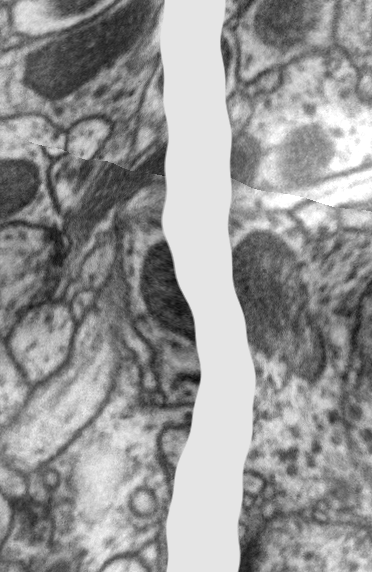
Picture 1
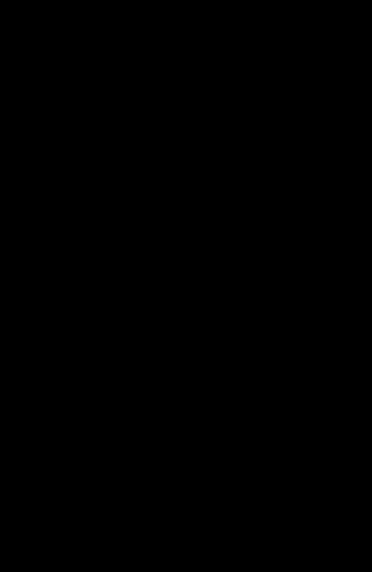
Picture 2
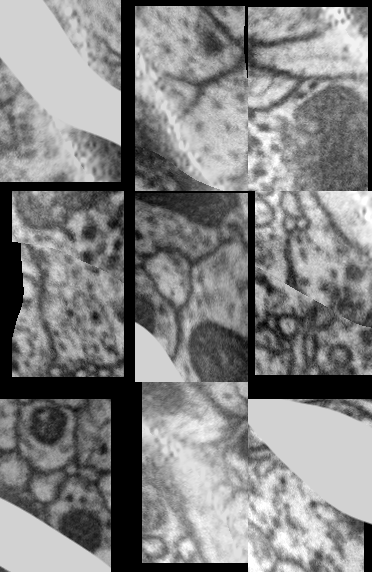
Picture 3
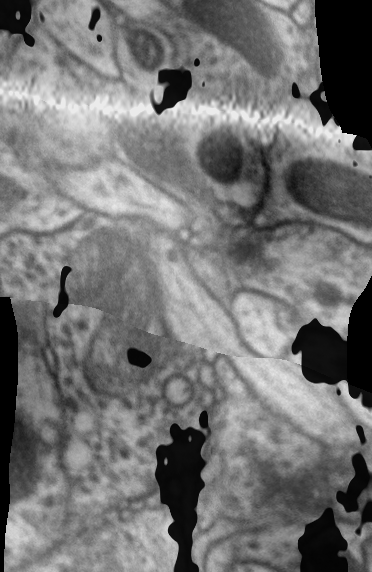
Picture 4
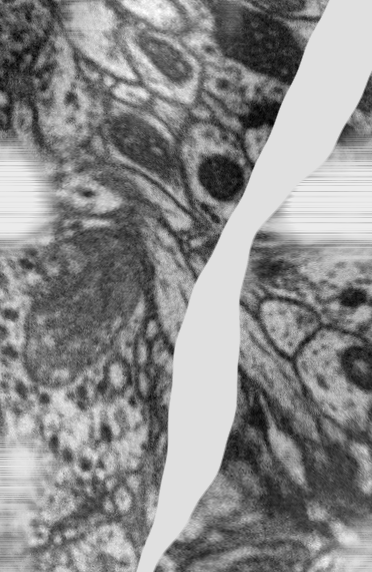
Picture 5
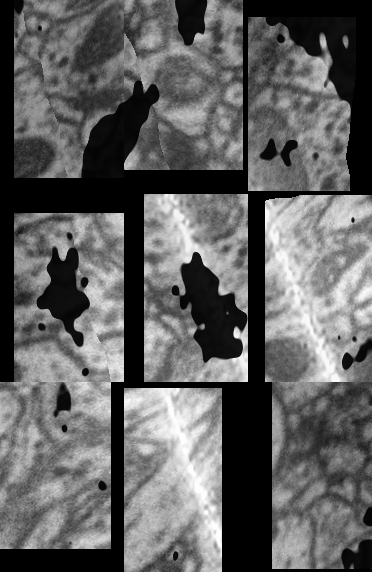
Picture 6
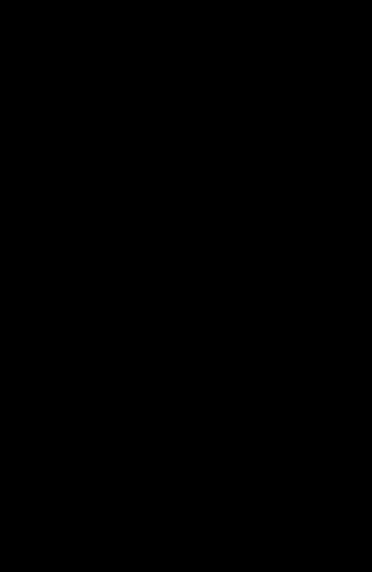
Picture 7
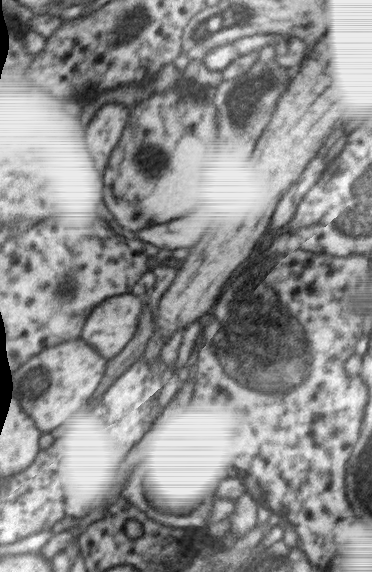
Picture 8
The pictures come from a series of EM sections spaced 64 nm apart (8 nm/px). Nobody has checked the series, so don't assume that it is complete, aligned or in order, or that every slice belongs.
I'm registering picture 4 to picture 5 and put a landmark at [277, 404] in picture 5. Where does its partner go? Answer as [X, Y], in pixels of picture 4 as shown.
[297, 414]

